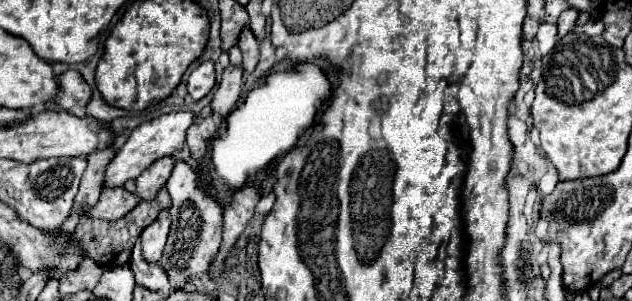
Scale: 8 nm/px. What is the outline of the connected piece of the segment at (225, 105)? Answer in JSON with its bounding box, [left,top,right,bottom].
[211,64,243,116]

